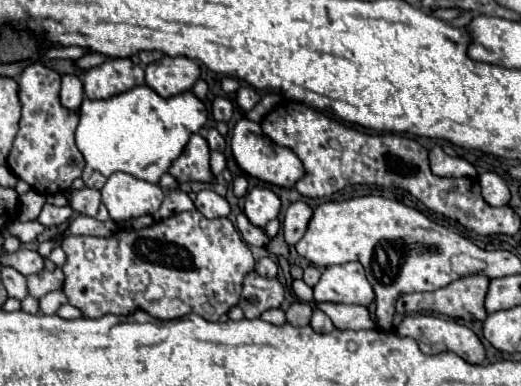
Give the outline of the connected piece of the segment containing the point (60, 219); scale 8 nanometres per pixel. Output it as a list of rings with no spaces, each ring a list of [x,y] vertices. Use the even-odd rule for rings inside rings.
[[[45,203],[43,205],[43,211],[39,213],[37,221],[45,227],[57,227],[57,225],[63,225],[67,223],[69,219],[73,217],[73,209],[71,205],[65,205],[65,207],[55,207],[51,203]]]

